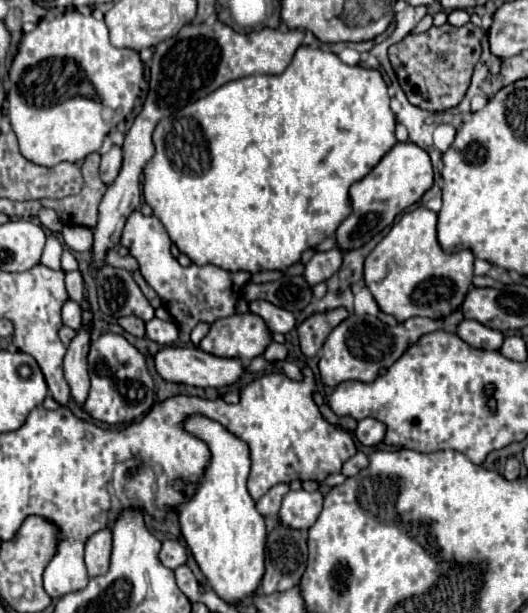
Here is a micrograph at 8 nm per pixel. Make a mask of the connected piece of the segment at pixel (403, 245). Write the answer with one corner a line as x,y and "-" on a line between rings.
417,207
407,211
391,231
377,243
365,259
363,281
383,313
393,315
399,323
411,317
445,319
455,313
473,281
473,253
443,253
437,243
437,213

